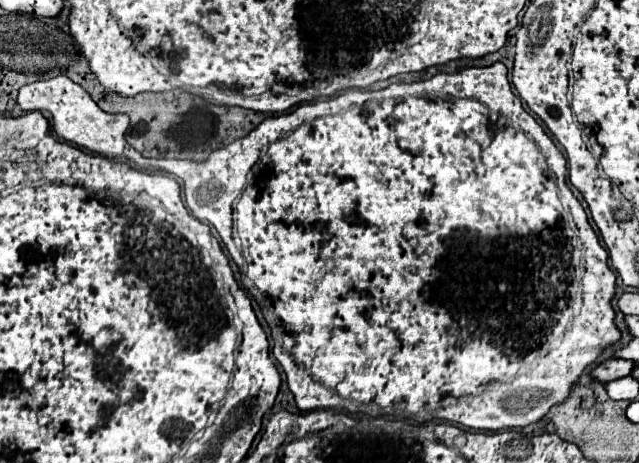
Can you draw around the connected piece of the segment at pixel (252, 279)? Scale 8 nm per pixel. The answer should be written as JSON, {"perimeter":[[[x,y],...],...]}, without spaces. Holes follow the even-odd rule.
{"perimeter":[[[502,62],[484,68],[466,68],[456,74],[436,74],[429,80],[412,83],[406,83],[407,74],[414,73],[396,74],[386,80],[374,82],[367,88],[345,88],[344,92],[330,98],[294,105],[284,112],[266,118],[248,136],[234,140],[228,146],[212,152],[210,158],[202,164],[192,160],[144,158],[124,140],[124,132],[130,126],[128,116],[108,114],[100,110],[96,102],[88,96],[88,92],[66,76],[56,76],[50,80],[22,86],[18,92],[18,106],[24,112],[40,110],[48,114],[54,132],[66,142],[88,148],[90,152],[106,158],[124,158],[144,172],[166,170],[184,184],[184,196],[188,208],[198,220],[216,228],[224,246],[228,248],[228,254],[232,256],[232,260],[236,262],[242,274],[242,284],[256,298],[264,314],[264,320],[272,328],[272,336],[280,336],[280,354],[274,356],[284,368],[288,378],[288,388],[292,390],[296,406],[302,412],[342,410],[372,418],[389,416],[395,419],[411,419],[419,424],[433,419],[446,420],[452,424],[462,424],[472,430],[508,430],[508,428],[524,428],[536,424],[538,420],[544,418],[544,414],[552,406],[568,400],[582,372],[598,360],[604,348],[620,342],[622,334],[614,322],[616,312],[612,308],[612,298],[616,294],[616,274],[610,270],[608,253],[600,246],[596,232],[588,224],[588,216],[582,204],[578,202],[578,198],[572,196],[572,191],[566,182],[568,175],[566,158],[558,152],[558,148],[544,132],[544,128],[522,108],[520,98],[512,94],[506,76],[508,70]],[[474,314],[476,314],[476,338],[472,324]],[[270,318],[276,318],[278,322],[270,324]]]}

